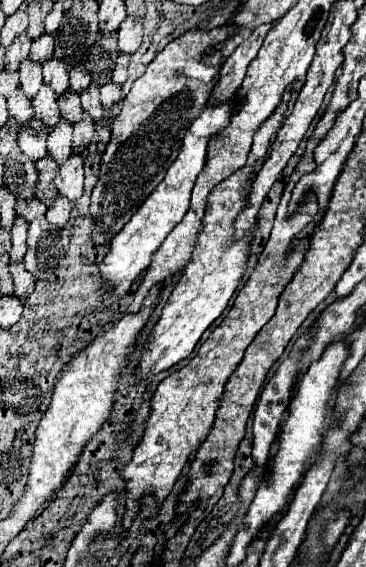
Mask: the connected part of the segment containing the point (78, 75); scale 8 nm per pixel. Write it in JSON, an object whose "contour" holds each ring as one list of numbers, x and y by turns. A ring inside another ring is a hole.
{"contour":[[73,68,73,70,69,72,69,84,71,84,71,90,79,94,81,90,85,90,85,88,91,84,91,76,87,74,87,70]]}

